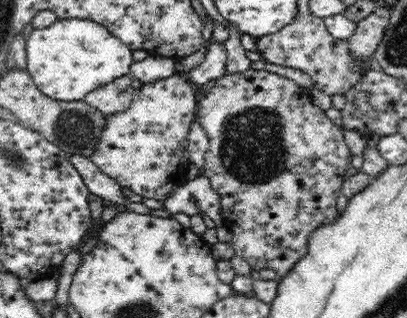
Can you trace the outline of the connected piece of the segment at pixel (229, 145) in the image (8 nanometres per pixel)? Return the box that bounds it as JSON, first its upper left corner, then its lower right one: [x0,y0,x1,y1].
[195,69,352,280]

